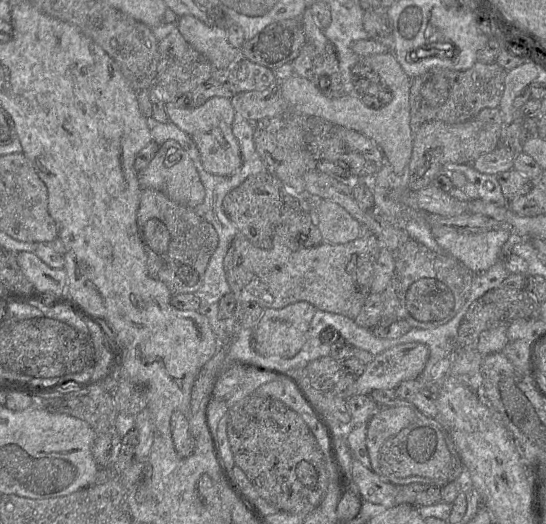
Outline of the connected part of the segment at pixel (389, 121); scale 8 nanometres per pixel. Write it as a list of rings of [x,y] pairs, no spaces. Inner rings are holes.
[[[392,52],[360,56],[359,62],[379,75],[380,82],[392,93],[390,103],[378,109],[372,109],[364,105],[356,95],[346,94],[339,98],[328,98],[321,94],[309,79],[292,75],[279,83],[281,94],[288,104],[288,113],[316,116],[334,125],[343,126],[365,135],[378,145],[393,171],[397,175],[402,175],[408,167],[413,145],[410,128],[411,78],[404,72]]]

